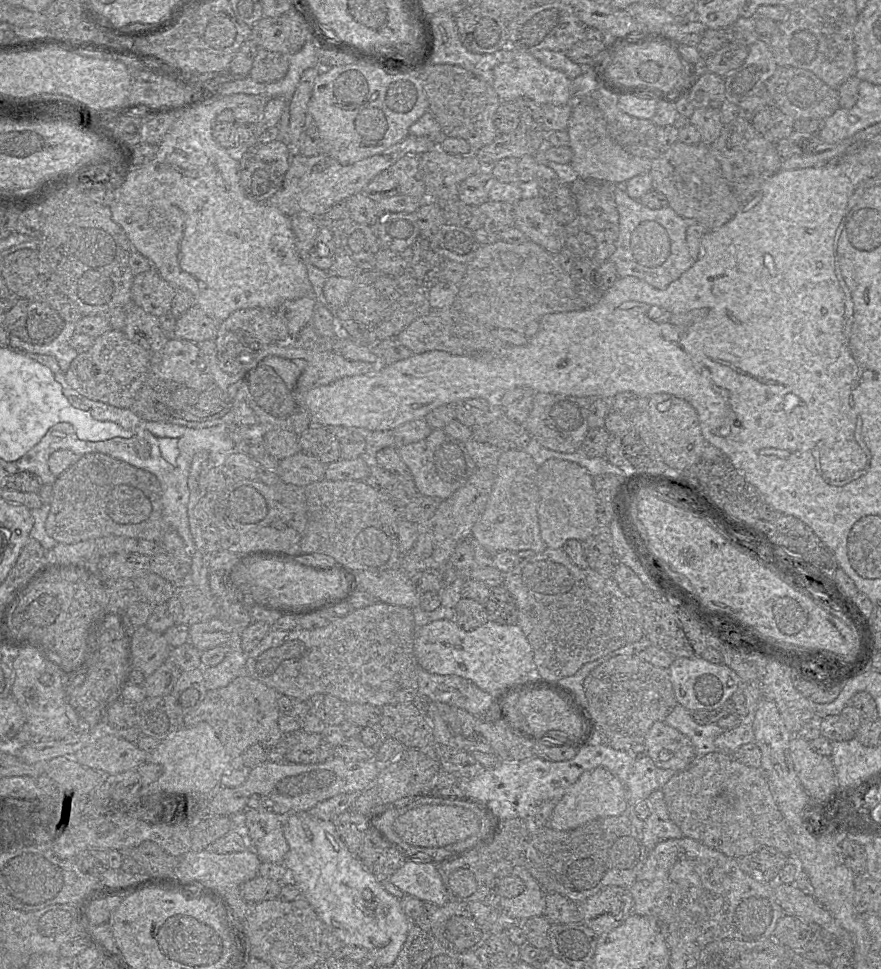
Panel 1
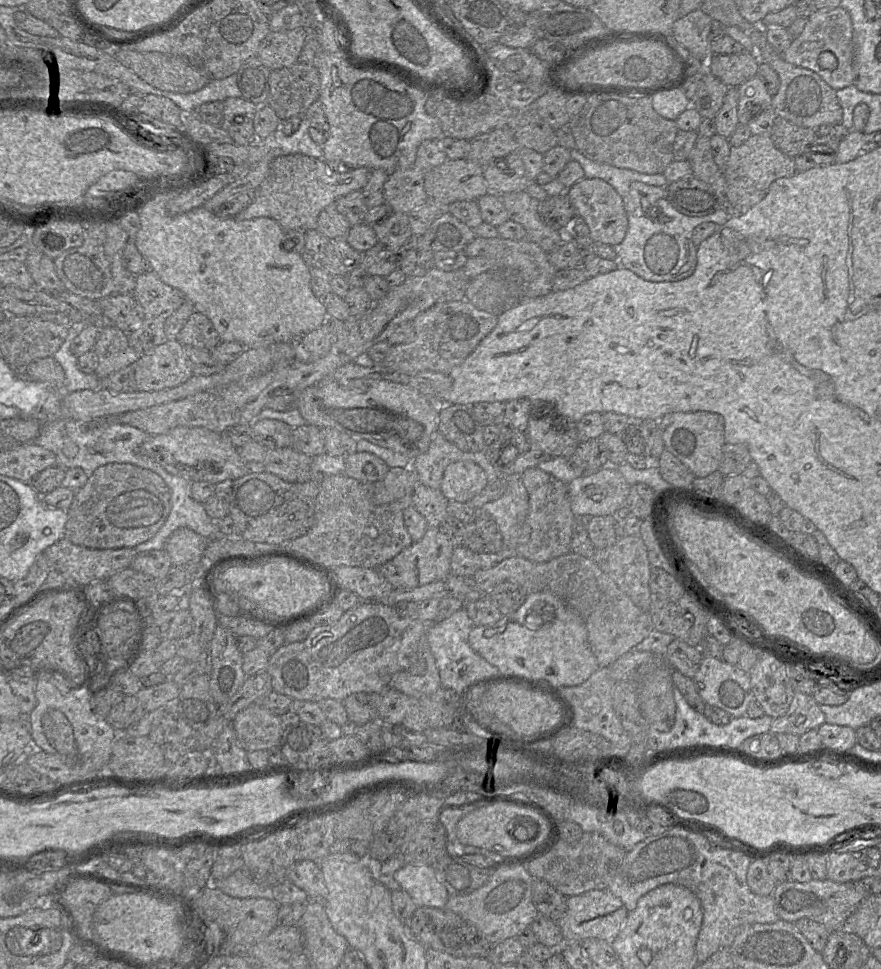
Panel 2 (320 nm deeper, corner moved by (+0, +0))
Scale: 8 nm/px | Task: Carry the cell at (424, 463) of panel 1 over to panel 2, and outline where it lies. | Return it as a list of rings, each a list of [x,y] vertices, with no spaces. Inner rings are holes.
[[[457,461],[446,467],[439,490],[449,501],[468,503],[487,484],[487,476],[479,465],[472,461]]]

